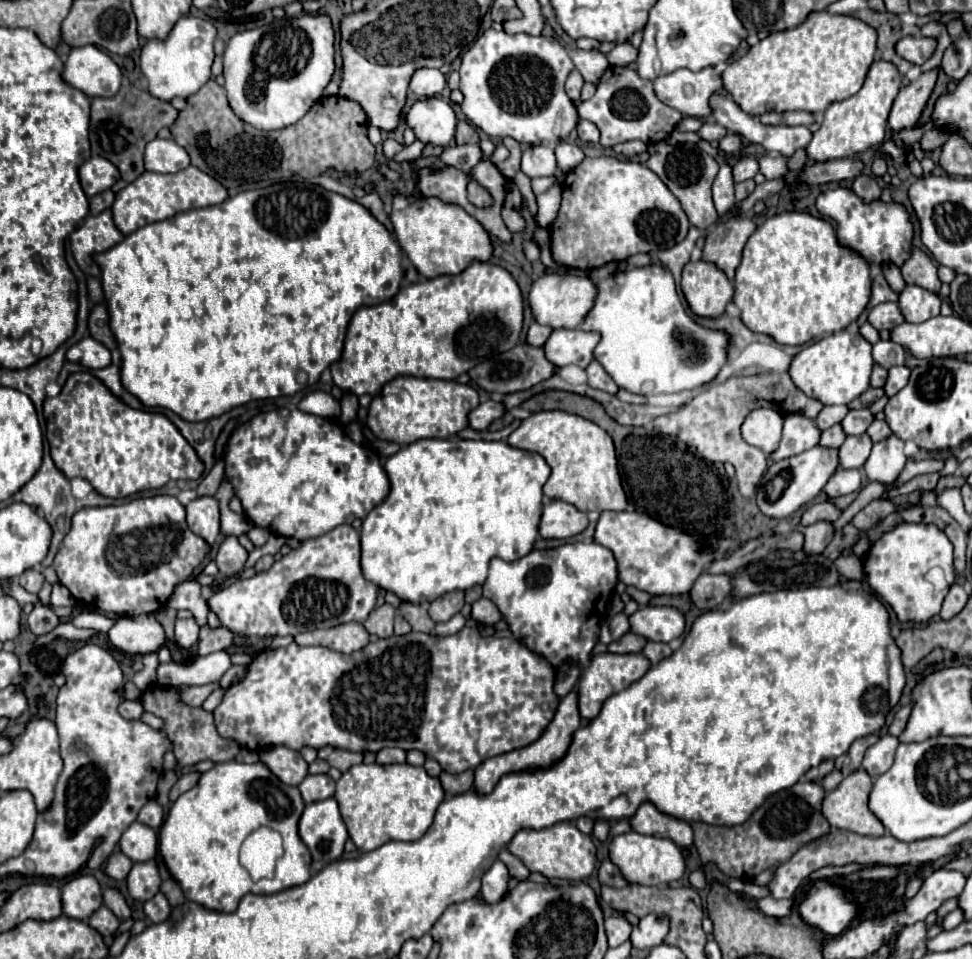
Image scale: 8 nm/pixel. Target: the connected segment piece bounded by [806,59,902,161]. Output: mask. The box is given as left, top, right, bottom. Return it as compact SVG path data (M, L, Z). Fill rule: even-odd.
M884 59L874 61L862 89L856 95L840 103L832 103L826 109L822 127L814 133L814 139L806 147L808 159L830 161L830 159L840 159L840 157L854 157L860 151L880 145L886 137L886 119L900 91L900 81L902 77L900 77L898 67L894 67L894 63L886 63Z

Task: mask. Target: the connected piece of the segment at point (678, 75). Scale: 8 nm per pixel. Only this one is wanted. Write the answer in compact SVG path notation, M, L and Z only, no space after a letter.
M706 67L702 71L690 71L690 69L678 69L670 75L662 75L658 79L654 79L654 93L656 97L666 103L668 107L678 109L682 115L690 115L690 117L710 117L710 97L716 93L726 93L720 75L714 73L714 67Z

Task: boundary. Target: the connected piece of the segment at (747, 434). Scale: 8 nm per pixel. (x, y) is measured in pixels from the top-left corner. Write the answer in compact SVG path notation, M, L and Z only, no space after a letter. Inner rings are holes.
M756 409L746 417L742 425L742 437L748 445L754 445L770 455L770 451L778 449L778 443L782 439L782 425L784 417L778 411Z

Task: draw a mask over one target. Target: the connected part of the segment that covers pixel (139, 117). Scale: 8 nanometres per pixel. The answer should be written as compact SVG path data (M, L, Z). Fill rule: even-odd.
M124 83L124 87L114 97L92 99L92 113L90 113L92 153L110 159L118 167L122 179L126 183L132 183L138 175L146 171L144 169L146 143L156 139L162 127L172 127L176 119L178 111L170 103L152 97L148 91L140 91L130 83Z

